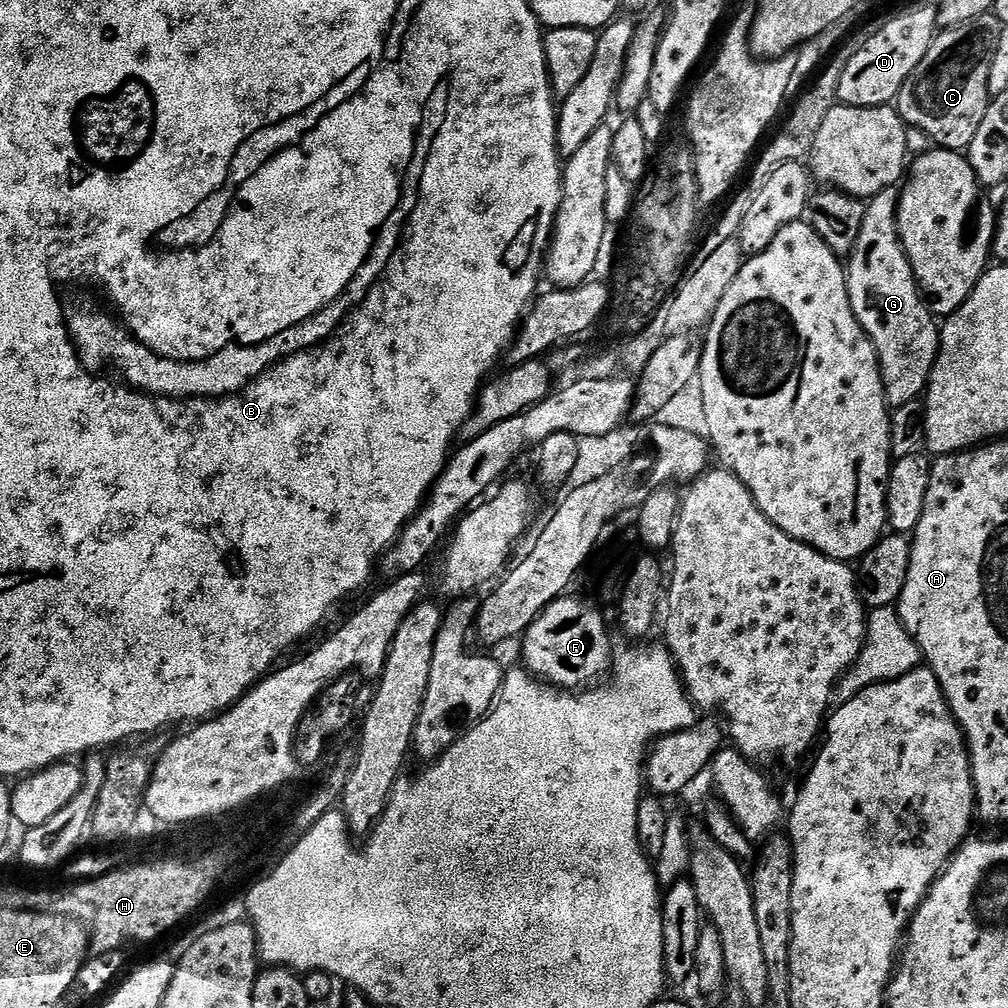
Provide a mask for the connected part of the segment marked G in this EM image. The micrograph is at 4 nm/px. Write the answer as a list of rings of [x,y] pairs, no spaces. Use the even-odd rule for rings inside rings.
[[[896,188],[882,190],[867,201],[862,218],[862,230],[858,230],[858,242],[846,260],[850,306],[862,330],[872,339],[872,344],[876,347],[880,359],[880,373],[884,379],[884,396],[893,409],[919,401],[925,395],[928,379],[940,349],[940,328],[928,310],[920,285],[916,283],[916,275],[912,273],[908,255],[900,245],[896,221],[899,205],[900,194]]]

